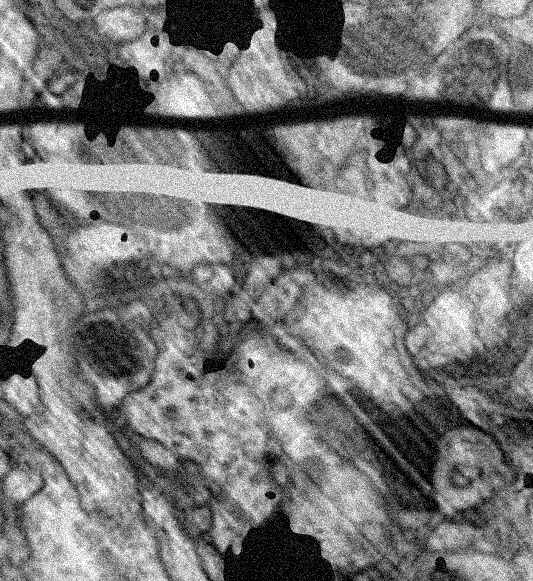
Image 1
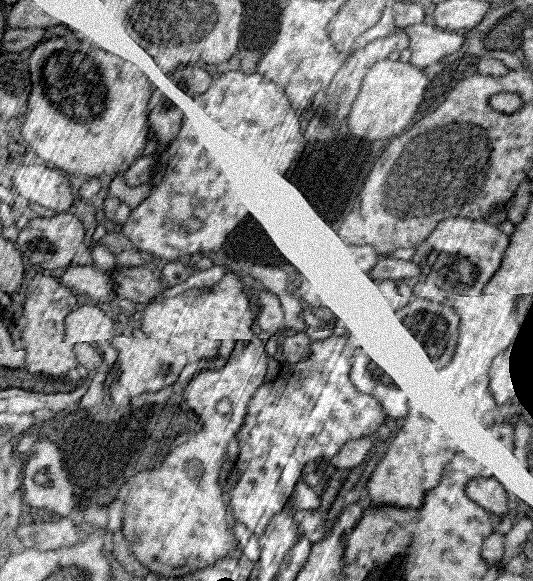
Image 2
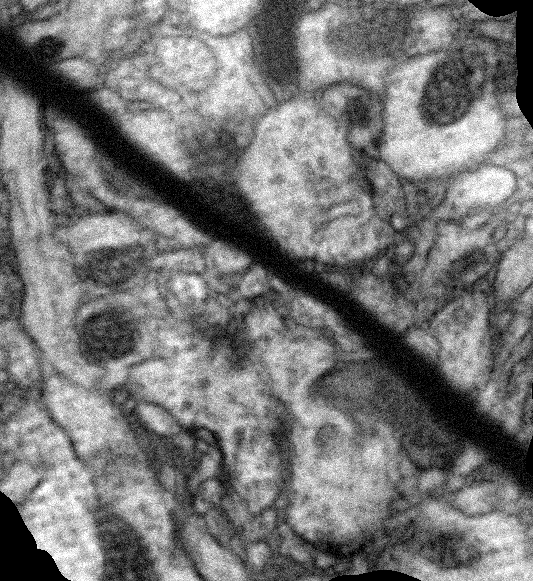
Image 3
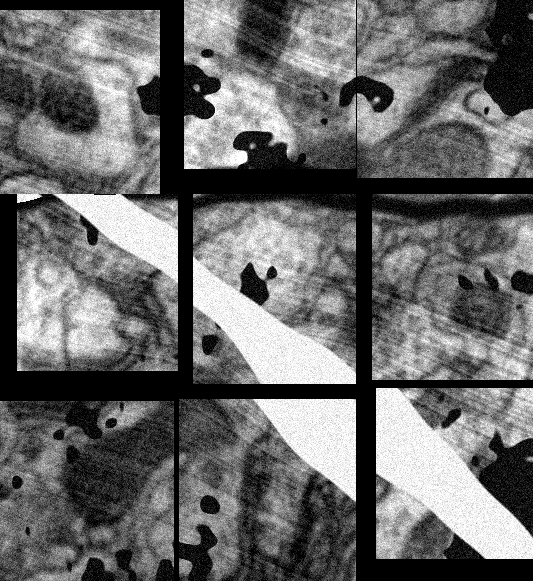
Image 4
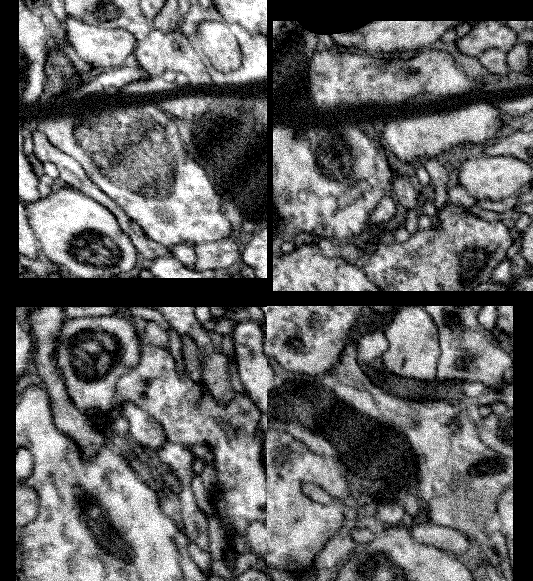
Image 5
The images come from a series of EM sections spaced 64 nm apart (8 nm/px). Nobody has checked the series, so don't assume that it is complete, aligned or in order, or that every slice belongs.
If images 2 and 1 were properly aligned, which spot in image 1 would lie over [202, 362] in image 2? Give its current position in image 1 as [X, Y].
[298, 351]

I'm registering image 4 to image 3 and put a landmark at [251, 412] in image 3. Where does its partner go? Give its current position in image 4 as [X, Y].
[278, 457]

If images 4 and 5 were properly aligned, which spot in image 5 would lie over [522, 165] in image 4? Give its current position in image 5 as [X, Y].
[42, 132]

